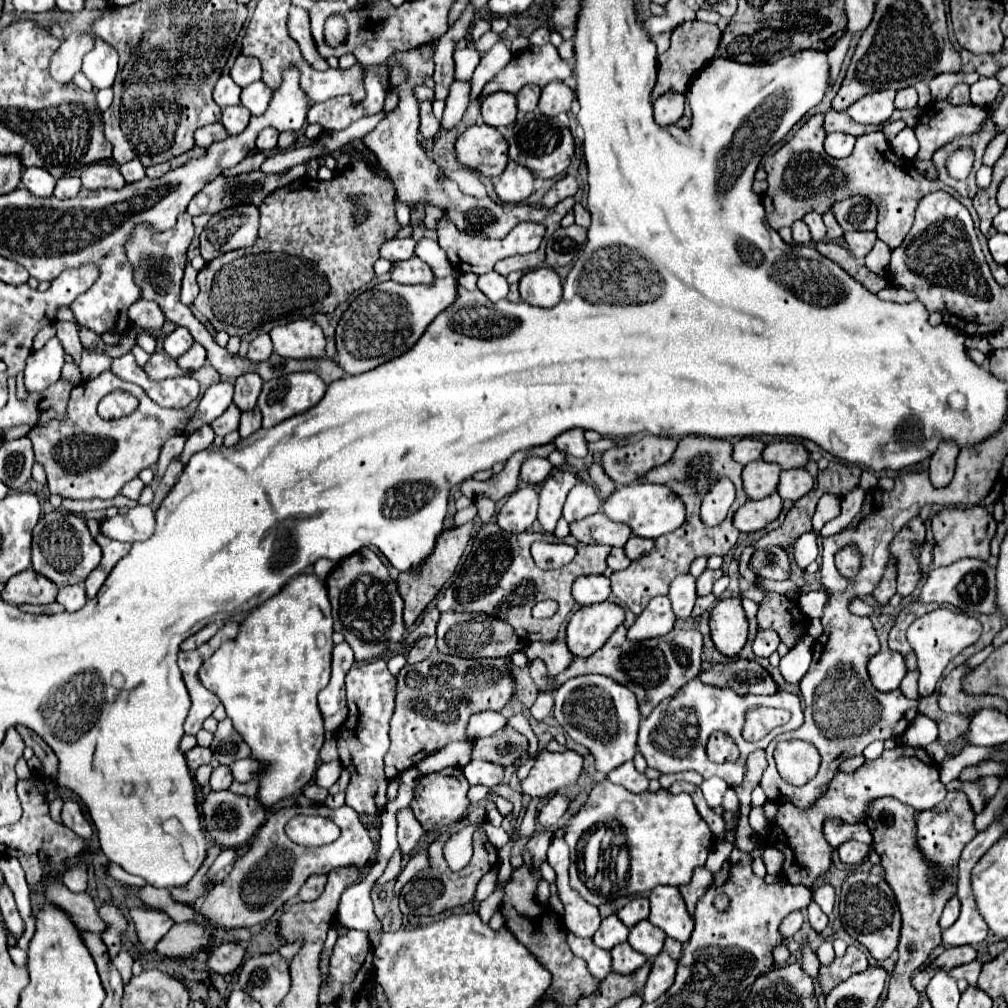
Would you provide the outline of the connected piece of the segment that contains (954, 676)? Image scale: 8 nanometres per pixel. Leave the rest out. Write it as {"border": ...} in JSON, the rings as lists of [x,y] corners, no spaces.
{"border":[[[964,665],[955,667],[949,675],[945,675],[939,691],[939,709],[943,713],[961,713],[961,715],[973,715],[981,709],[997,709],[1001,713],[1007,713],[1007,703],[1001,697],[995,695],[967,695],[961,691],[961,679],[967,671],[975,668]]]}

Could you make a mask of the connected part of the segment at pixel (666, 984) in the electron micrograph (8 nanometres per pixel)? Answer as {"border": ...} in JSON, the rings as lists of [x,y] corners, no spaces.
{"border":[[[659,953],[653,959],[651,973],[649,973],[647,985],[643,989],[643,1001],[645,1003],[653,1003],[657,997],[661,997],[673,985],[675,969],[677,969],[677,963],[667,953]]]}

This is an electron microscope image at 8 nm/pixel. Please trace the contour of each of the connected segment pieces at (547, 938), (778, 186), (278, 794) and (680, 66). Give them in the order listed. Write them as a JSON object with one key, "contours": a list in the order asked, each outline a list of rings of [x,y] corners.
{"contours":[[[[541,831],[535,833],[529,841],[527,841],[527,849],[531,853],[531,863],[533,869],[529,869],[525,863],[515,869],[511,873],[511,879],[507,883],[501,885],[503,889],[503,901],[501,901],[501,915],[505,919],[505,927],[517,937],[517,941],[521,945],[525,945],[541,965],[545,965],[545,969],[553,975],[551,987],[547,989],[547,995],[541,999],[551,999],[551,1001],[559,1001],[561,1005],[575,1005],[579,997],[589,995],[597,989],[597,979],[591,977],[591,973],[585,969],[585,961],[581,961],[579,957],[575,957],[569,949],[569,945],[565,945],[565,933],[561,933],[561,919],[559,915],[549,907],[549,905],[541,905],[535,901],[537,895],[537,885],[541,881],[541,863],[547,861],[547,847],[551,843],[553,833],[549,831]]],[[[813,115],[807,119],[803,127],[771,157],[765,161],[765,171],[767,171],[767,183],[769,189],[763,195],[763,205],[765,205],[765,217],[771,229],[779,227],[791,227],[797,219],[801,219],[805,213],[819,211],[825,213],[831,209],[835,201],[847,199],[851,195],[863,195],[869,197],[877,205],[877,237],[889,245],[889,249],[897,249],[905,235],[909,233],[913,219],[915,219],[915,207],[917,203],[931,191],[943,189],[950,191],[950,194],[963,203],[973,221],[977,223],[977,213],[971,205],[971,199],[963,199],[957,195],[957,191],[946,186],[941,181],[929,181],[923,175],[917,173],[915,165],[911,161],[899,159],[889,141],[881,131],[875,133],[865,133],[857,137],[855,149],[849,157],[845,159],[833,159],[825,153],[823,149],[823,115]]],[[[299,575],[293,581],[289,581],[275,597],[265,601],[265,605],[259,605],[257,609],[253,609],[247,615],[247,619],[241,623],[239,635],[233,641],[223,643],[207,661],[203,661],[203,665],[199,669],[201,683],[221,699],[221,703],[223,703],[223,707],[227,711],[227,717],[233,721],[233,727],[237,729],[237,733],[241,733],[243,741],[251,747],[251,755],[259,763],[263,763],[263,771],[259,773],[259,791],[257,791],[259,803],[263,807],[271,807],[271,805],[275,805],[275,803],[279,803],[283,799],[289,799],[293,793],[301,791],[305,785],[309,785],[313,781],[313,775],[315,775],[315,769],[317,769],[317,761],[319,761],[319,749],[321,749],[323,737],[325,737],[323,717],[321,717],[321,711],[317,707],[317,693],[327,687],[329,675],[331,675],[331,649],[333,649],[331,635],[333,635],[333,619],[331,619],[331,605],[329,605],[329,599],[327,599],[325,583],[321,579],[317,579],[315,575]]],[[[687,21],[683,25],[679,25],[673,33],[671,33],[671,47],[657,57],[657,83],[653,89],[653,99],[657,99],[659,95],[667,93],[667,91],[677,91],[677,93],[687,93],[691,79],[715,57],[717,45],[719,45],[719,37],[721,31],[717,25],[713,23],[703,23],[703,21]]]]}

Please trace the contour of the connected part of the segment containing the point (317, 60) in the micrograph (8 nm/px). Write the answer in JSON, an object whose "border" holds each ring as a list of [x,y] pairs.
{"border":[[[291,7],[291,11],[289,11],[289,33],[299,43],[301,53],[305,55],[305,59],[309,61],[309,65],[313,69],[325,71],[329,67],[327,61],[317,53],[317,45],[313,41],[311,31],[309,31],[309,15],[305,9]]]}

